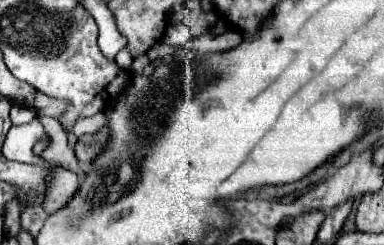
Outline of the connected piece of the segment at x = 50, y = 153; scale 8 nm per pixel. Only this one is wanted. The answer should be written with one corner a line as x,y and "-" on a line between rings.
38,117
46,129
46,133
50,135
50,145
42,151
42,157
46,161
56,161
60,165
64,165
66,169
72,169
79,178
83,178
86,172
80,168
76,157
74,157
74,151
68,147
66,143
66,133
60,125
58,119
52,119
52,117

